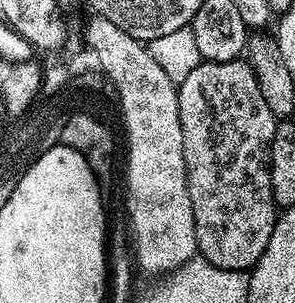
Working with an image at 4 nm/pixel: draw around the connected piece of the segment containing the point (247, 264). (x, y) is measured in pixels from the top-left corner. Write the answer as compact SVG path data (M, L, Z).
M202 60L177 86L177 99L179 100L179 124L183 128L183 160L185 161L187 188L195 216L197 254L220 270L252 271L254 264L263 256L263 252L267 248L267 240L271 240L271 232L279 217L279 207L273 198L271 172L269 171L269 153L279 125L278 119L274 118L271 108L267 108L267 100L263 100L263 92L259 92L259 84L255 80L255 72L245 60L235 62L206 62Z

